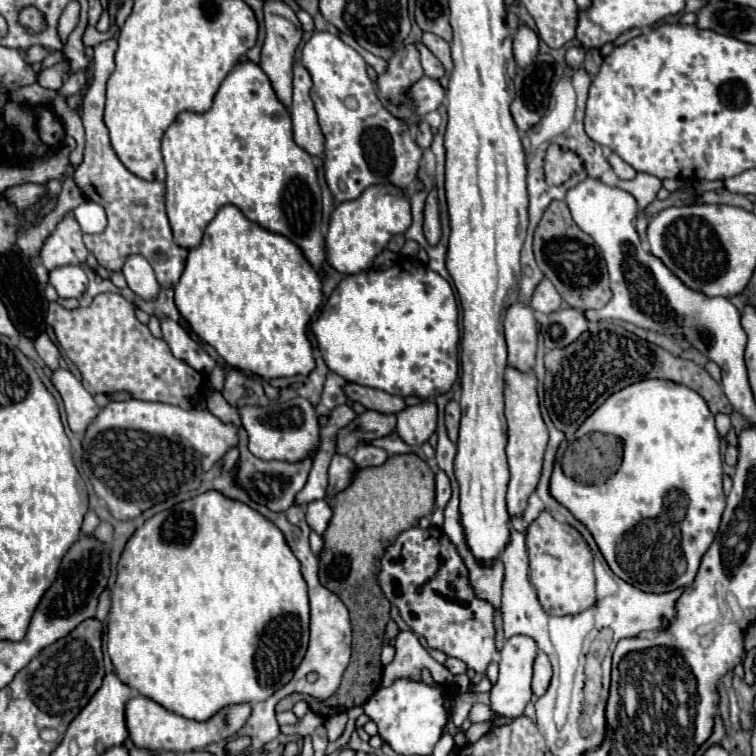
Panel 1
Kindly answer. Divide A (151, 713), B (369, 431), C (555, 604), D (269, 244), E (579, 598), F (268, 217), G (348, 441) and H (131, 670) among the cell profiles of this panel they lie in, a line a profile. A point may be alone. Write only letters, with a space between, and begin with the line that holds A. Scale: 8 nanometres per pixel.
A
B G
C E
D
F
H

